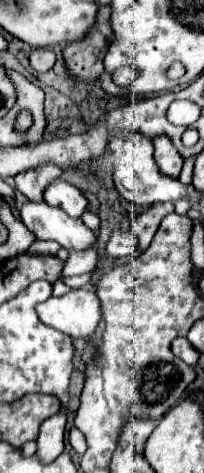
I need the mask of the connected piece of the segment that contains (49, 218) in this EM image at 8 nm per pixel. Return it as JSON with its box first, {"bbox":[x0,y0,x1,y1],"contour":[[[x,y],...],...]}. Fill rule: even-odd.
{"bbox":[21,202,95,250],"contour":[[[23,202],[21,220],[37,238],[55,240],[67,250],[87,250],[95,242],[93,232],[79,218],[71,218],[61,208],[45,202]]]}

